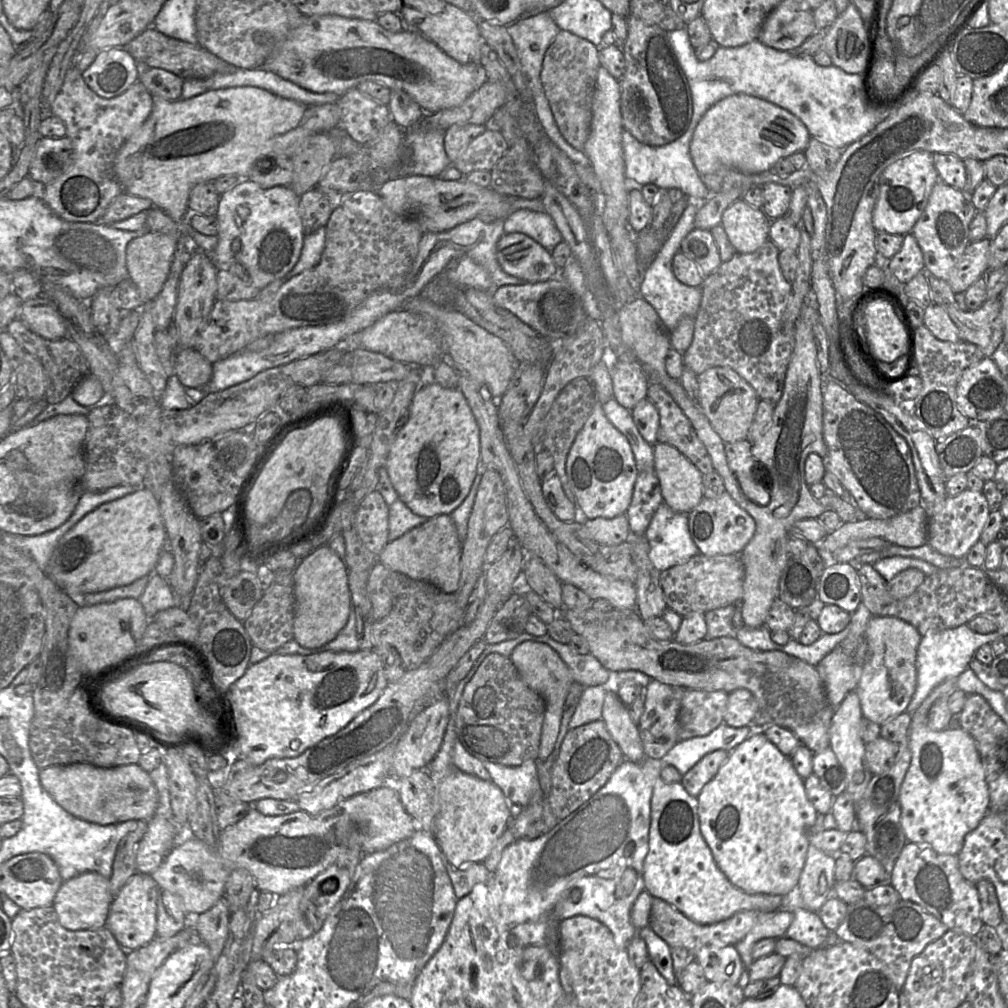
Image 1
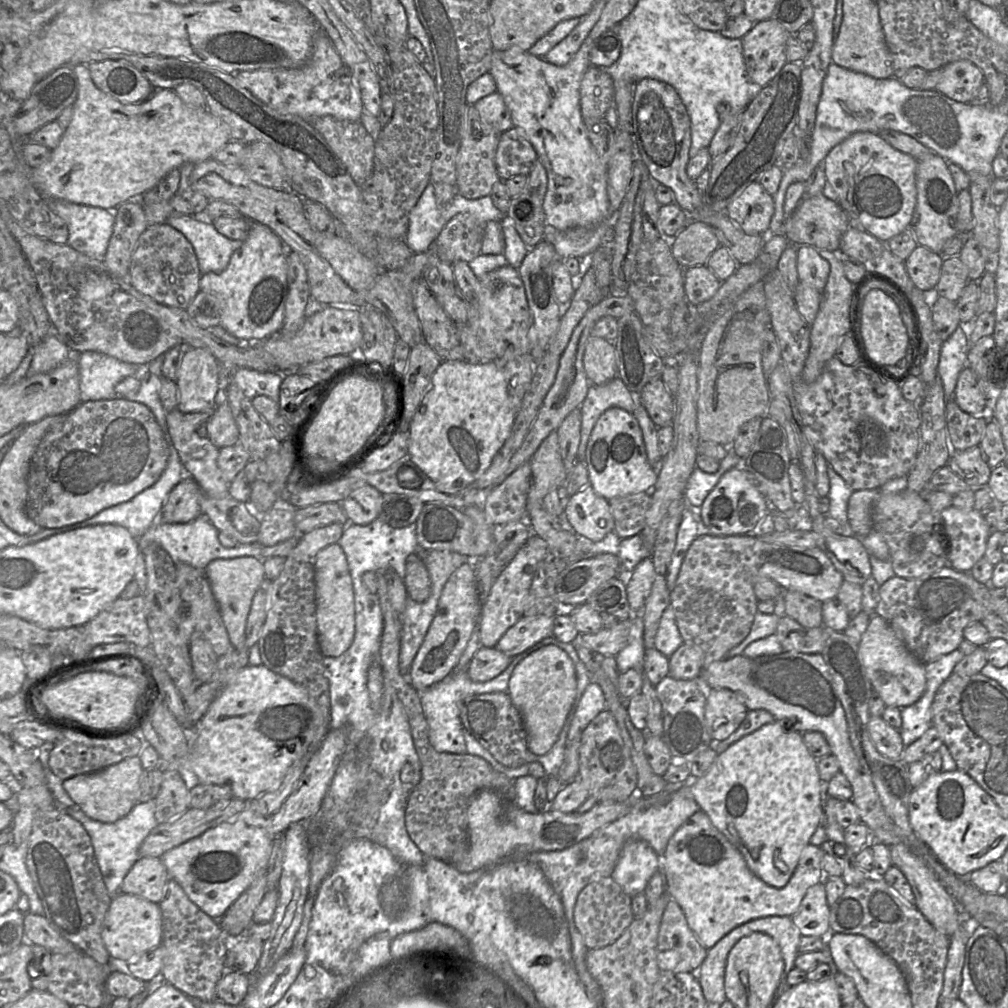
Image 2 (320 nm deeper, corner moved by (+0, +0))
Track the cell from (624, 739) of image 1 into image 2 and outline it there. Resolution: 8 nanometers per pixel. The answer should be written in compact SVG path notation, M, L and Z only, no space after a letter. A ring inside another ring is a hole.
M699 810L670 838L661 856L665 891L681 907L689 928L699 943L709 950L735 927L767 916L791 917L799 908L808 888L825 882L821 869L822 851L808 844L788 883L782 888L766 884L748 868L741 853Z

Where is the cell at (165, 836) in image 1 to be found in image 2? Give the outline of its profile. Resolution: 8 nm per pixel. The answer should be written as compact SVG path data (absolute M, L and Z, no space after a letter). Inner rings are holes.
M139 856L125 875L120 892L159 904L165 896L169 878L161 858Z

